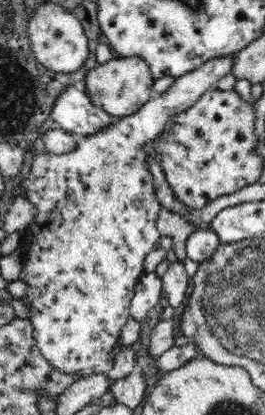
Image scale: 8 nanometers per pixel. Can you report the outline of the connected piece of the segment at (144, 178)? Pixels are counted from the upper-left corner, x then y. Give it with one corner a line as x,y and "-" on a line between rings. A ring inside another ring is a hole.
234,53
222,55
208,61
204,67
178,77
168,91
154,95
138,113
118,119
114,125
88,135
66,155
52,155
42,149
36,153
26,179
18,185
26,189
26,195
22,197
32,201
38,209
28,229
24,229
24,241
20,245
24,251
24,267
18,279
28,283
26,297
30,299
34,339
54,369
88,379
96,373
108,373
114,367
110,363
110,353
118,343
122,327
128,323
132,297
140,277
146,273
144,259
162,237
156,227
156,219
164,205
154,191
146,145
156,143
172,115
176,119
182,111
198,103
206,91
214,89
216,81
230,75
234,59

